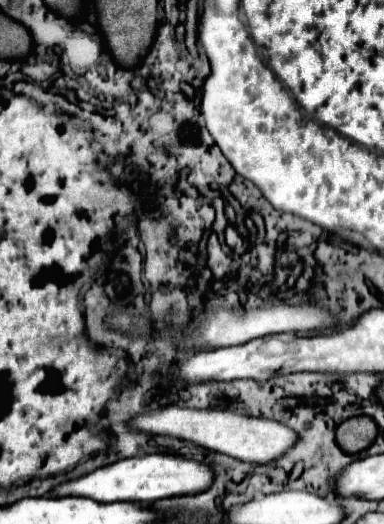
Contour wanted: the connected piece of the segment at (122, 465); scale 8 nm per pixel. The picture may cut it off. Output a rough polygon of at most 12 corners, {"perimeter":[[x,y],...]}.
{"perimeter":[[180,455],[122,459],[52,497],[154,503],[208,491],[206,463]]}

